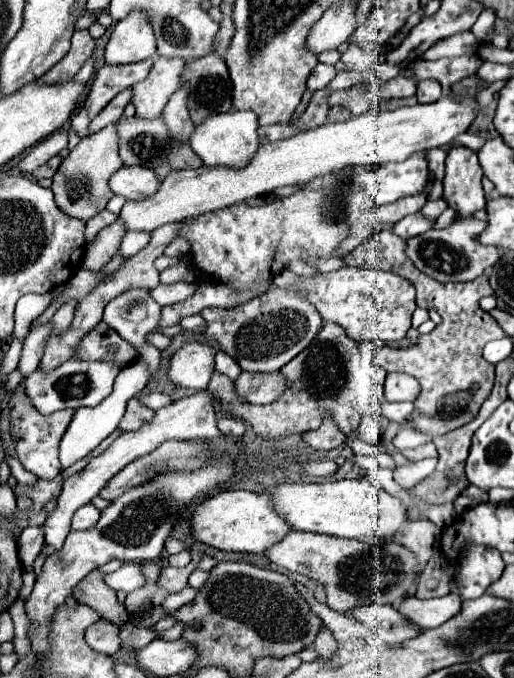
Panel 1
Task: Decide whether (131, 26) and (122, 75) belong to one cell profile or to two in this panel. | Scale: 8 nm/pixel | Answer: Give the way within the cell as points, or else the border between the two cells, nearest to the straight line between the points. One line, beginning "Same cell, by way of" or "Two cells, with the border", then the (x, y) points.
Two cells, with the border (106, 63), (110, 65), (129, 65), (134, 64), (135, 62), (140, 62), (154, 57)

